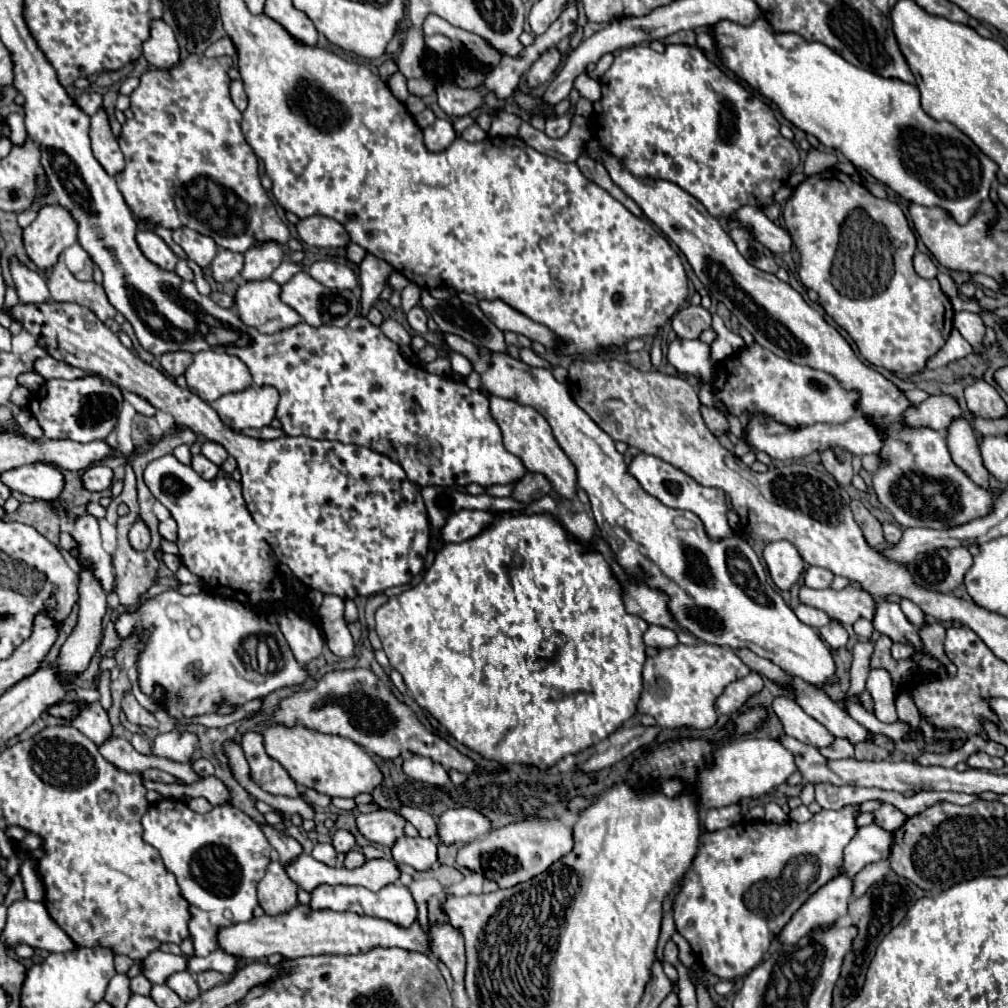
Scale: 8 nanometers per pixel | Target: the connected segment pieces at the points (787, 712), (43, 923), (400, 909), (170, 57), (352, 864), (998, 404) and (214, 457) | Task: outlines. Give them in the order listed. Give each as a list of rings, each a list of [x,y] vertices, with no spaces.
[[[777,698],[771,704],[771,710],[781,718],[783,728],[789,736],[797,738],[803,744],[811,744],[815,748],[821,746],[831,746],[835,736],[831,736],[831,732],[827,732],[827,728],[823,728],[823,724],[819,724],[817,720],[811,720],[811,716],[807,716],[797,702],[787,700],[787,698]]]
[[[19,900],[19,902],[9,906],[7,926],[1,934],[1,940],[11,948],[17,944],[29,944],[31,948],[41,948],[41,950],[49,950],[49,952],[69,952],[75,948],[75,942],[47,914],[45,904],[43,902],[31,902],[31,900]]]
[[[319,886],[313,890],[311,908],[327,908],[327,910],[337,910],[337,912],[355,912],[355,914],[363,914],[363,916],[375,916],[375,918],[383,918],[389,920],[393,924],[399,924],[401,928],[409,928],[415,918],[417,918],[417,906],[413,902],[413,896],[409,894],[409,890],[405,886],[383,886],[379,892],[371,892],[363,886]]]
[[[161,18],[151,22],[151,34],[143,42],[143,56],[157,68],[173,68],[179,62],[179,46],[171,26]]]
[[[351,850],[347,852],[347,858],[345,858],[345,868],[359,868],[365,864],[365,854],[359,852],[359,850]]]
[[[981,378],[965,386],[965,400],[969,410],[979,418],[999,418],[1007,414],[1007,404],[999,396],[997,388]]]
[[[205,442],[201,446],[201,454],[207,456],[211,462],[215,462],[217,466],[221,466],[225,462],[225,458],[229,456],[227,450],[221,446],[221,444],[215,444],[215,442]]]

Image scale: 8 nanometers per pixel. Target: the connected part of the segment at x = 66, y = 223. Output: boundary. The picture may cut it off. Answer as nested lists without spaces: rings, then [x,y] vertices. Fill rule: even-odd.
[[[59,204],[43,206],[33,220],[23,230],[23,242],[29,258],[39,268],[55,266],[59,254],[77,242],[77,224],[71,212]]]

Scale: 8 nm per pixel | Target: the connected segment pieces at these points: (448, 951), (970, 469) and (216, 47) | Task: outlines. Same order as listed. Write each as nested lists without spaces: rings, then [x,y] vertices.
[[[449,924],[431,926],[433,952],[431,956],[439,958],[451,970],[451,976],[457,984],[463,984],[465,978],[465,944],[459,930]]]
[[[955,420],[947,428],[947,446],[953,462],[981,488],[989,488],[989,472],[983,466],[977,438],[967,420]]]
[[[223,36],[221,40],[217,40],[215,44],[211,44],[207,50],[205,50],[205,56],[207,58],[213,58],[213,56],[233,56],[237,50],[235,50],[235,46],[233,46],[233,42],[227,38],[227,36]]]

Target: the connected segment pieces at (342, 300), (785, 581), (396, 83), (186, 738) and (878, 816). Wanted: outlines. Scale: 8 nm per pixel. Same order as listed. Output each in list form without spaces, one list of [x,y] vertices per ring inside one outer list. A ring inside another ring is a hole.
[[[307,272],[295,274],[287,284],[283,284],[281,290],[281,300],[289,304],[293,310],[299,312],[299,316],[309,324],[309,326],[323,326],[323,324],[333,324],[333,326],[347,326],[351,318],[357,316],[359,312],[359,300],[351,290],[333,290],[317,280],[313,280]]]
[[[787,540],[767,544],[763,550],[763,558],[779,590],[789,590],[805,570],[805,562],[801,560],[797,548]]]
[[[393,74],[391,78],[389,78],[389,90],[393,92],[393,96],[397,98],[397,100],[401,100],[401,102],[405,102],[407,100],[407,96],[409,96],[409,92],[407,92],[407,84],[405,84],[407,80],[405,80],[405,76],[403,74]]]
[[[169,732],[169,734],[159,734],[155,738],[153,752],[155,756],[165,756],[169,760],[189,762],[195,746],[197,746],[197,736],[189,732]]]
[[[881,804],[871,814],[875,818],[875,824],[879,824],[883,830],[889,830],[889,832],[897,830],[907,820],[907,816],[901,810],[897,810],[895,806],[891,806],[891,804]]]

